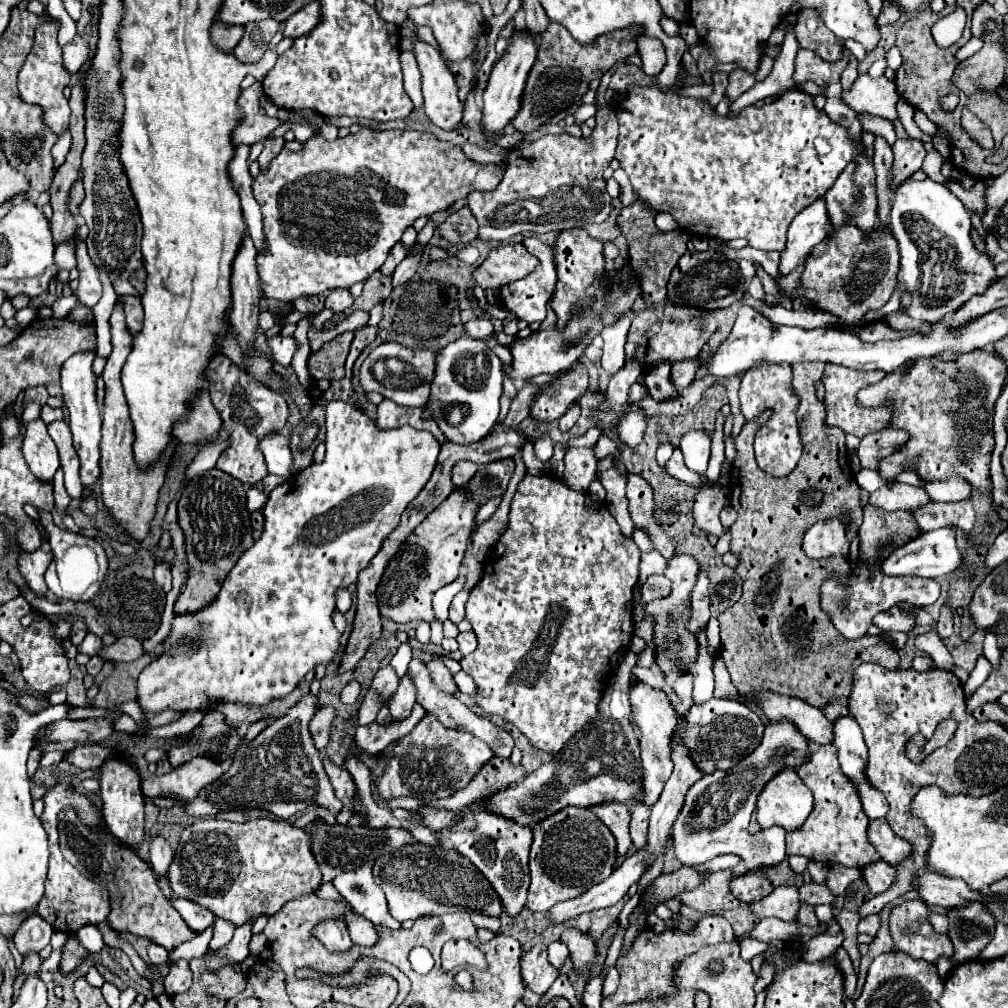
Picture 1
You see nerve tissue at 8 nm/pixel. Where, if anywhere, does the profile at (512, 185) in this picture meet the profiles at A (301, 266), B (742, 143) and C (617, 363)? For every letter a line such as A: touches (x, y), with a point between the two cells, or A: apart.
A: touches (491, 190)
B: touches (618, 133)
C: apart

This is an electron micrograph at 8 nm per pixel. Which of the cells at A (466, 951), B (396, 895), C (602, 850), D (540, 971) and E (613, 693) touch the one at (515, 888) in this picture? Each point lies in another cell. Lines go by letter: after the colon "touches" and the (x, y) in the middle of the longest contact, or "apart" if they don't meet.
A: apart
B: touches (478, 870)
C: touches (528, 866)
D: apart
E: touches (490, 812)

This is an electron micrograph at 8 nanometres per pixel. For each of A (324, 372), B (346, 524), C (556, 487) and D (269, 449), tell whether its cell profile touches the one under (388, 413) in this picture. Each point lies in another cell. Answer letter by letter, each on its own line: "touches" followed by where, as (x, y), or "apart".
A: apart
B: touches (410, 426)
C: apart
D: apart

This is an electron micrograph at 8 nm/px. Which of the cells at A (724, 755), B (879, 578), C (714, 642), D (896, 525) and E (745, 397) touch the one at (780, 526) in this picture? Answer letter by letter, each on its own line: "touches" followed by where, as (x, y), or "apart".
A: touches (745, 702)
B: touches (827, 614)
C: touches (720, 635)
D: touches (863, 512)
E: touches (765, 421)

